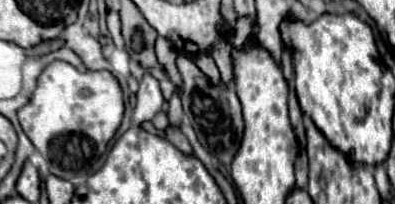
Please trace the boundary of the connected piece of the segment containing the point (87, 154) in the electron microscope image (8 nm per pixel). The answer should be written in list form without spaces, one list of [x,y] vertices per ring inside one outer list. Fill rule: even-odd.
[[[52,61],[42,71],[32,99],[18,111],[20,125],[22,125],[24,133],[30,137],[30,141],[34,143],[34,147],[44,157],[48,171],[52,175],[68,179],[68,181],[86,177],[90,173],[94,161],[98,161],[104,155],[110,139],[118,131],[122,117],[124,117],[124,101],[122,101],[122,87],[120,87],[118,79],[110,71],[84,71],[82,73],[66,61]],[[84,89],[88,89],[92,95],[82,97],[80,91],[84,91]]]

